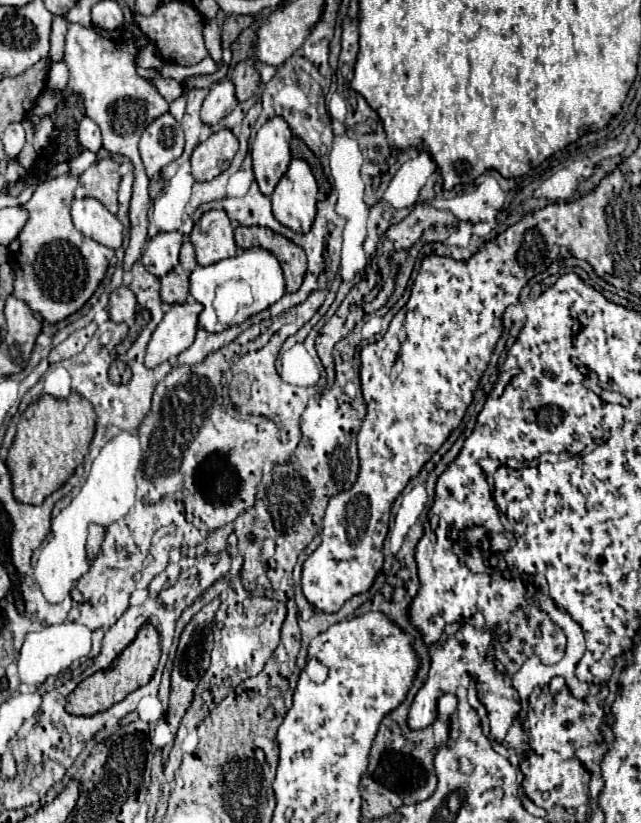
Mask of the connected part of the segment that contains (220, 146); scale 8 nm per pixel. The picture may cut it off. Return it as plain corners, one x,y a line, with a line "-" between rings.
220,129
200,143
192,153
192,175
196,181
210,181
224,173
238,151
238,139
228,129

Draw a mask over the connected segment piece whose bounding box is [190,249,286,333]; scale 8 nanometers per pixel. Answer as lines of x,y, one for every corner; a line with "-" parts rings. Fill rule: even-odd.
238,249
240,253
236,257
230,257
230,259
224,259
224,261
218,261
214,265
208,265
208,267
196,267
190,275
190,295
202,303
204,311
200,313
200,319
198,319
198,325
204,327
208,333
222,333
224,329
232,327
232,325
240,325
244,321
248,321
250,317
258,315
260,311
268,309
270,305
274,305
276,301
282,299
282,295
286,293
286,283
284,283
284,275
282,275
282,267
280,263
276,261
276,257
264,249
-
230,283
236,287
236,289
242,289
242,293
248,293
248,301
232,301
238,303
236,309
232,309
232,313
228,313
228,319
222,321
218,319
218,313
216,313
216,307
214,307
214,301
216,301
216,293
222,285

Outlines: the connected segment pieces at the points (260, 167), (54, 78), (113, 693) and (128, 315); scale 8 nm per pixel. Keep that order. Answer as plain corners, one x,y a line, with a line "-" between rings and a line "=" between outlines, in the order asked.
282,117
268,119
256,133
252,145
252,163
254,175
260,191
264,195
272,195
280,177
288,171
292,161
290,157
290,129
=
51,62
46,84
55,91
62,91
68,83
69,72
65,62
=
146,623
138,637
122,651
122,655
112,663
110,669
106,671
98,671
94,675
90,675
88,679
84,679
66,699
66,711
76,715
76,717
92,717
96,713
104,713
106,709
110,709
112,705
116,705
118,701
122,701
128,693
136,691
138,687
146,685
160,661
160,643
158,643
158,631
=
120,287
110,295
110,319
114,323
132,323
136,315
136,297
128,287

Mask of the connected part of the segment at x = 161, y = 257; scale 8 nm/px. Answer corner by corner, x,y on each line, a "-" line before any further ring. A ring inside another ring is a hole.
180,231
158,233
154,239
148,241
146,251
142,253
144,267
158,279
164,277
164,273
170,273
176,267
182,243
184,235

